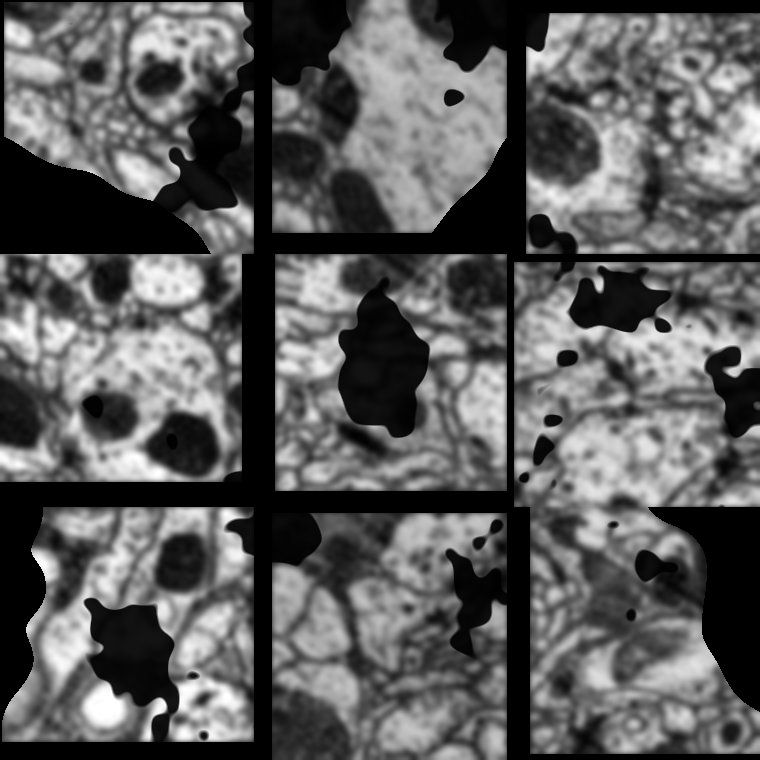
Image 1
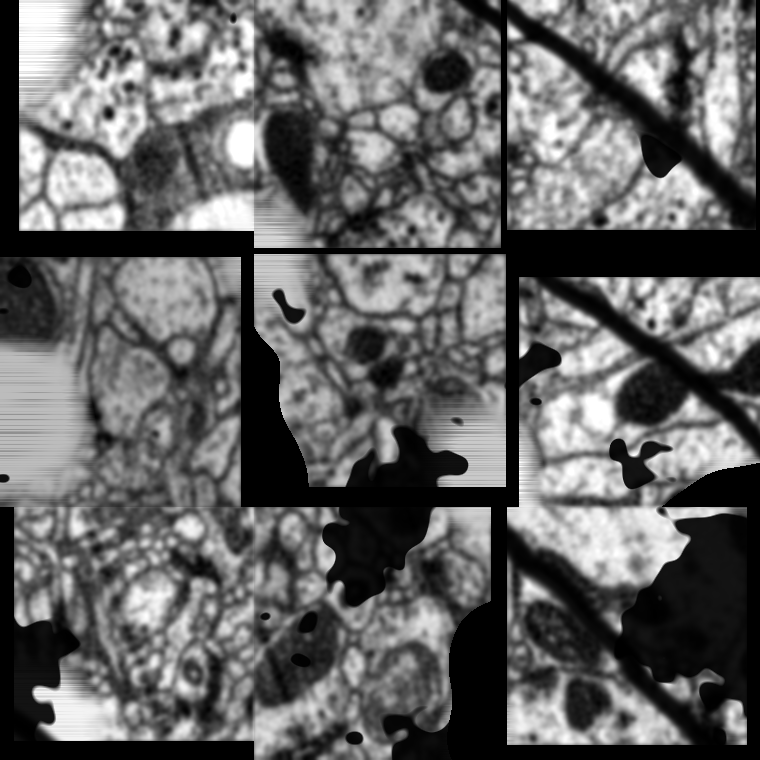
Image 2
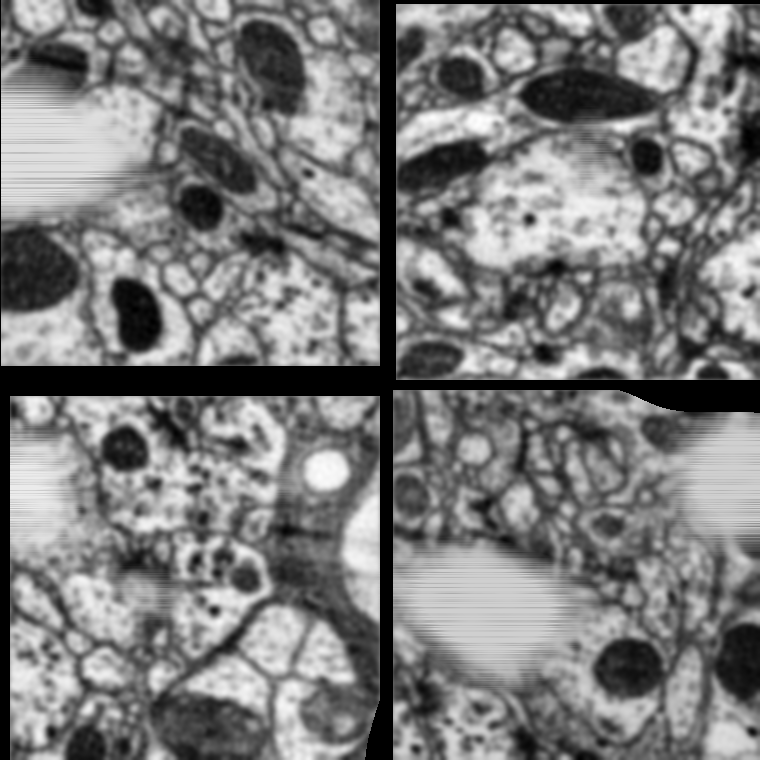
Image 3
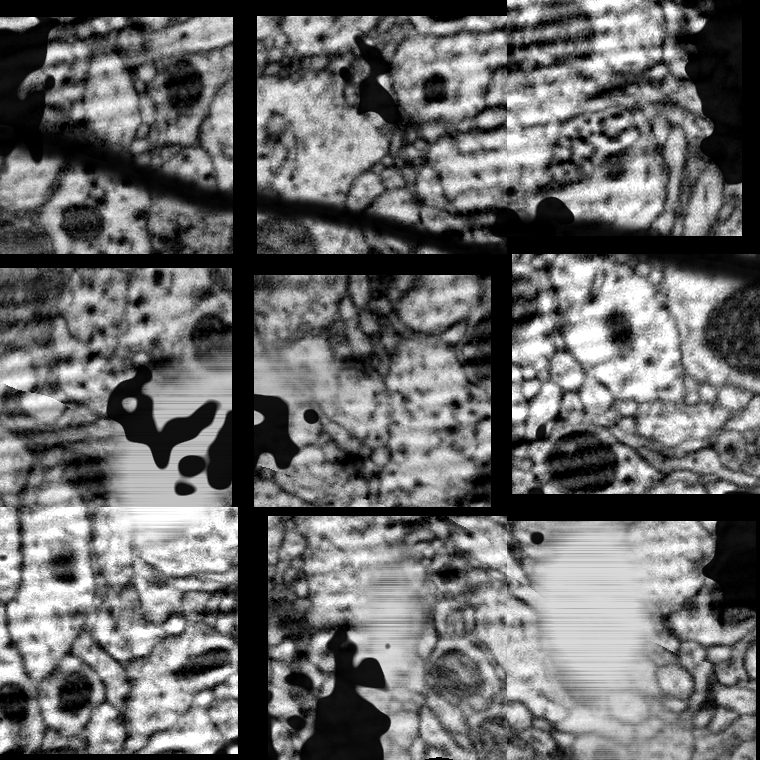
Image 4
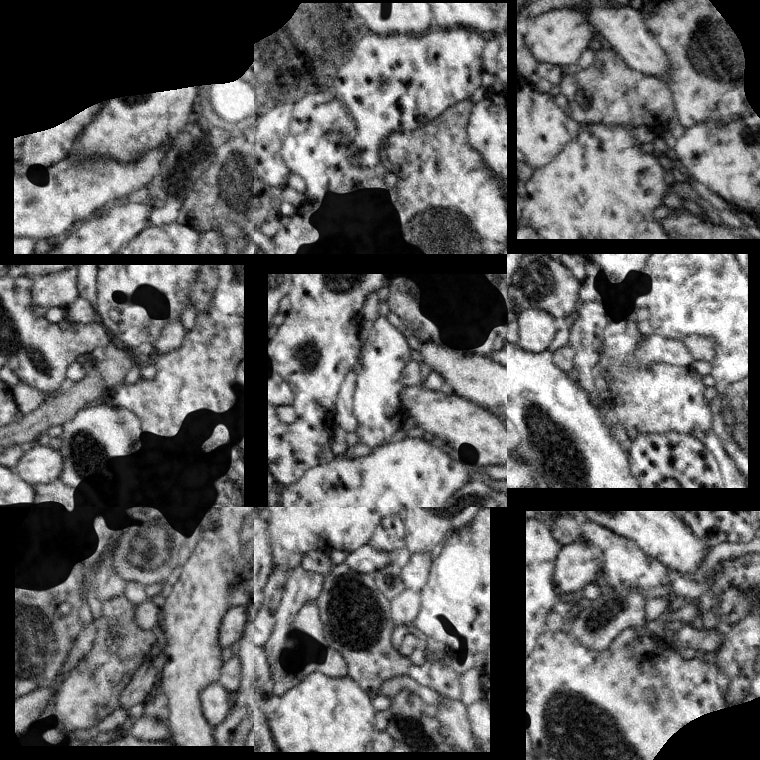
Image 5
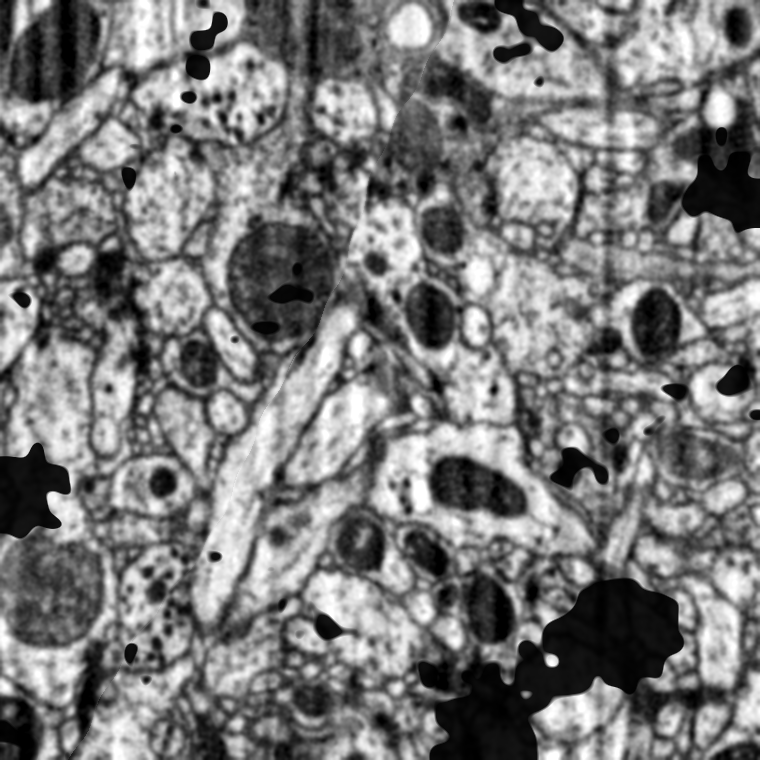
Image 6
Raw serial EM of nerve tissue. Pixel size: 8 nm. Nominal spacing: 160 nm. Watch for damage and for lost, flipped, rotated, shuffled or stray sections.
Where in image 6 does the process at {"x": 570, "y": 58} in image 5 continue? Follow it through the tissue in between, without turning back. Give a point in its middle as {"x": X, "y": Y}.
{"x": 113, "y": 146}

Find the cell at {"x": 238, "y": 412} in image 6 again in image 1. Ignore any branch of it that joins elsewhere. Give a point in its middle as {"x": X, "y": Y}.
{"x": 64, "y": 263}

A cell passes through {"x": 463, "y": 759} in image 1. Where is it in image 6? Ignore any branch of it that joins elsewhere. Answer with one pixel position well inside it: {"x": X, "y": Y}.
{"x": 241, "y": 360}

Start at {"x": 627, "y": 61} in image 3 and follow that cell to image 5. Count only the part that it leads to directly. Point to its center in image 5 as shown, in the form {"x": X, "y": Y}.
{"x": 477, "y": 437}

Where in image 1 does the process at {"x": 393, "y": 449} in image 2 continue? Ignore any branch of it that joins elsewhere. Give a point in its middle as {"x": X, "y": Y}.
{"x": 18, "y": 34}

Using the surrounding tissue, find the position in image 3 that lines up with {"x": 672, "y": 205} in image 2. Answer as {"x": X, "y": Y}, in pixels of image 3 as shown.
{"x": 129, "y": 439}

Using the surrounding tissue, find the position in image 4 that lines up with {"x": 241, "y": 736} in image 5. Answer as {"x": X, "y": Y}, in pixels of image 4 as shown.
{"x": 661, "y": 693}

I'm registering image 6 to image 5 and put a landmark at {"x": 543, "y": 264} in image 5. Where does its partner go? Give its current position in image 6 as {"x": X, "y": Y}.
{"x": 186, "y": 356}

